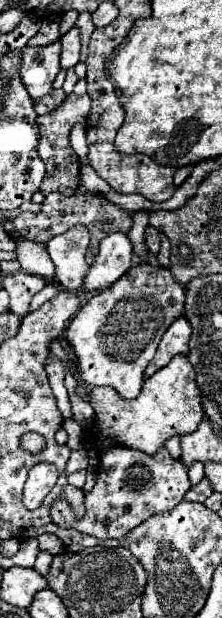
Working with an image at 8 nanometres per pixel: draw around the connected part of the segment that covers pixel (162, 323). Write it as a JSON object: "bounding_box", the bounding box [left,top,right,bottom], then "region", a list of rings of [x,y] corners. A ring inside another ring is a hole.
{"bounding_box":[65,264,185,398],"region":[[[143,264],[135,266],[113,288],[105,288],[105,292],[95,292],[87,304],[79,308],[75,318],[71,320],[65,336],[69,344],[75,350],[75,356],[79,360],[81,380],[89,386],[111,386],[115,388],[123,398],[135,398],[141,392],[143,374],[147,364],[151,362],[157,344],[163,336],[163,332],[169,328],[169,324],[183,314],[183,302],[185,302],[185,288],[173,280],[173,274],[169,268],[159,264]]]}

